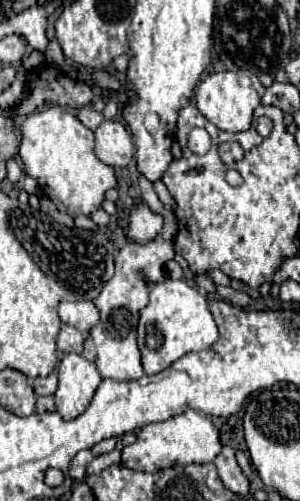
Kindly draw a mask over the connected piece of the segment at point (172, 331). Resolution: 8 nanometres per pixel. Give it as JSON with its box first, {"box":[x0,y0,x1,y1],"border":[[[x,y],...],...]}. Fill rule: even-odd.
{"box":[136,282,218,374],"border":[[[148,282],[148,294],[150,302],[146,308],[140,310],[136,330],[146,374],[158,374],[184,354],[206,350],[218,340],[218,327],[212,318],[206,296],[198,290],[192,290],[188,282]]]}

